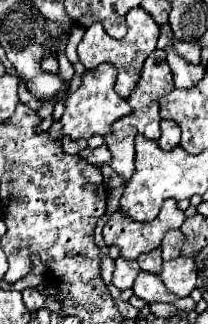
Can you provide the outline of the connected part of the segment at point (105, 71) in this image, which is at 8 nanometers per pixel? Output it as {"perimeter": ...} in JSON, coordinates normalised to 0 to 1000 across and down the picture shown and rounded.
{"perimeter":[[[481,201],[471,213],[452,213],[452,225],[404,219],[394,256],[327,299],[308,355],[288,367],[308,417],[327,417],[337,429],[394,429],[394,423],[433,429],[442,417],[519,417],[538,404],[538,380],[625,349],[615,312],[558,293],[548,250],[558,250],[558,213],[538,201]]]}

